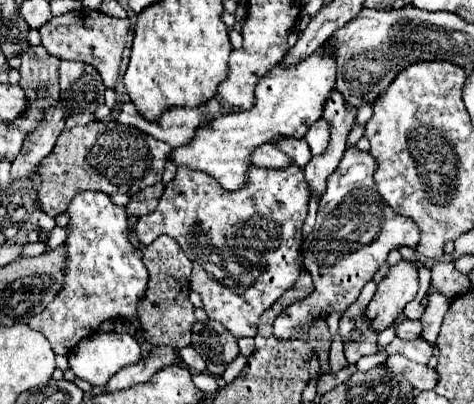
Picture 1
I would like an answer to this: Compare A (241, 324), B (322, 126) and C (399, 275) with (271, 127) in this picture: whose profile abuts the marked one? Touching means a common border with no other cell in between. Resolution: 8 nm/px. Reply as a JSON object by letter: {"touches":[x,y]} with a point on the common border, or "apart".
{"A":{"touches":[216,178]},"B":{"touches":[310,126]},"C":"apart"}

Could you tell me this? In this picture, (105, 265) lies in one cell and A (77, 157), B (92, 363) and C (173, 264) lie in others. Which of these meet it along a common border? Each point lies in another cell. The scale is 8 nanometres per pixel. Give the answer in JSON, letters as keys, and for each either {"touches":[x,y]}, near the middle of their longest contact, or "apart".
{"A":{"touches":[87,190]},"B":{"touches":[81,340]},"C":{"touches":[147,282]}}

